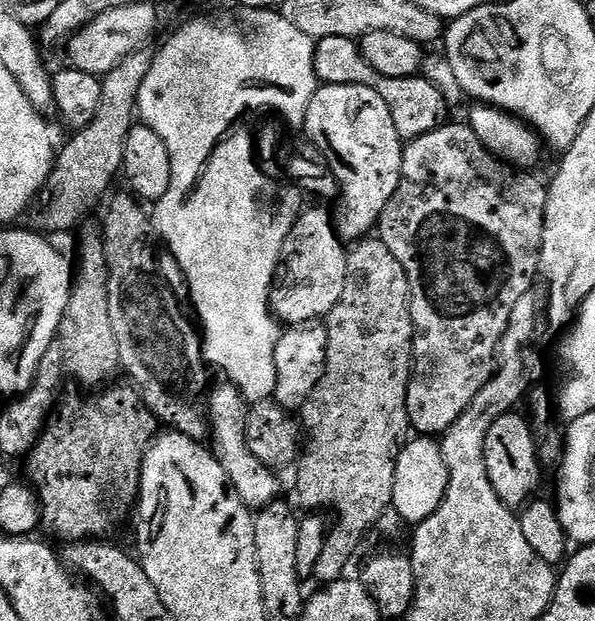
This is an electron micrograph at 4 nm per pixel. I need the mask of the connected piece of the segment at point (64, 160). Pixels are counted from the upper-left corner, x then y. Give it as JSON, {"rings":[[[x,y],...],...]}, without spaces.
{"rings":[[[150,48],[132,52],[102,78],[100,108],[96,108],[92,124],[71,133],[74,135],[70,143],[57,151],[54,170],[46,181],[44,197],[41,199],[42,211],[34,218],[35,224],[39,226],[35,227],[43,235],[54,236],[50,234],[62,234],[74,225],[77,227],[83,221],[81,218],[98,201],[101,203],[107,197],[106,189],[113,184],[114,177],[119,177],[122,169],[124,144],[128,140],[128,132],[136,125],[140,84],[144,84],[144,76],[148,76],[154,56],[155,51]]]}

